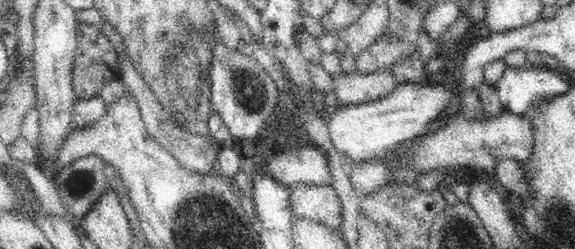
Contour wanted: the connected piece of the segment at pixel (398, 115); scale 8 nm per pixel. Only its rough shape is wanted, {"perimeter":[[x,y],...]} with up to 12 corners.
{"perimeter":[[454,83],[398,85],[322,117],[340,155],[384,158],[422,135]]}

